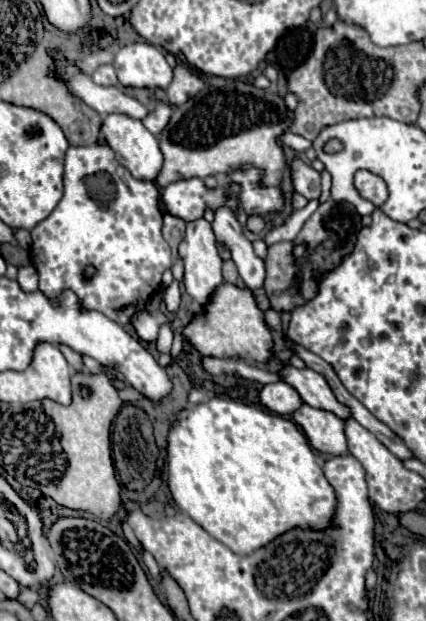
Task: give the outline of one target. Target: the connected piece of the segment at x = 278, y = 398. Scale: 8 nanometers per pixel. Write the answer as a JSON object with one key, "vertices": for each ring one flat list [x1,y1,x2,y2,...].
{"vertices":[[284,381,268,383,260,389,260,403,278,415,292,415,300,405,300,395]]}

